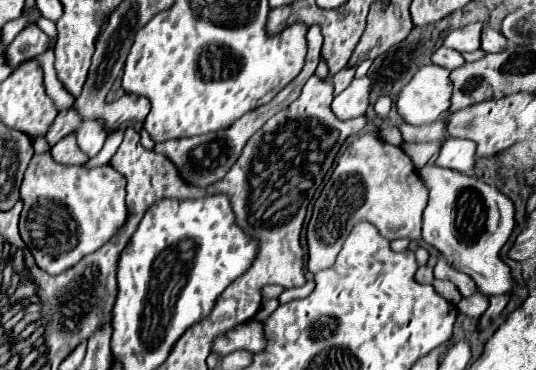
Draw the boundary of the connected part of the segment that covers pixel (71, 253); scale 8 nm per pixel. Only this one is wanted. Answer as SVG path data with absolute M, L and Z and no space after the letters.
M49 153L33 155L25 171L19 199L23 201L23 211L19 217L19 233L29 251L33 253L37 265L49 275L59 275L73 265L77 265L85 255L97 251L103 243L111 239L115 231L125 223L125 177L117 173L111 165L85 167L85 165L59 165Z

